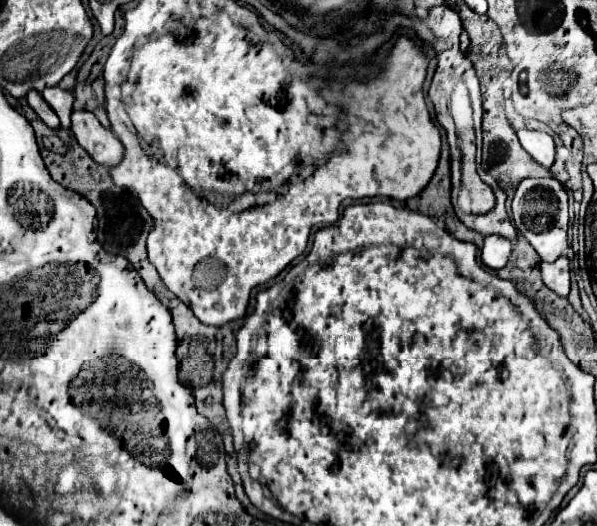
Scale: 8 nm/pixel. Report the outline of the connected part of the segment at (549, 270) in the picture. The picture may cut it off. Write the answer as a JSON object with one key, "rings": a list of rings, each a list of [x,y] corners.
{"rings":[[[559,257],[553,263],[541,263],[541,279],[543,283],[555,291],[557,295],[569,295],[569,259]]]}

